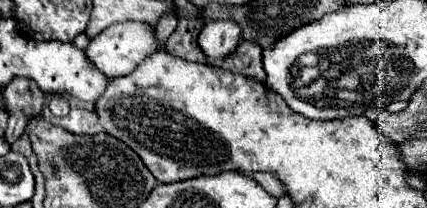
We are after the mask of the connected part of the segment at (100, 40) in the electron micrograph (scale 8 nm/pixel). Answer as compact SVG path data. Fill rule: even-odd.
M115 23L91 39L91 43L85 49L85 55L107 79L115 79L129 75L145 57L149 57L155 51L157 51L157 39L153 27L145 23Z

